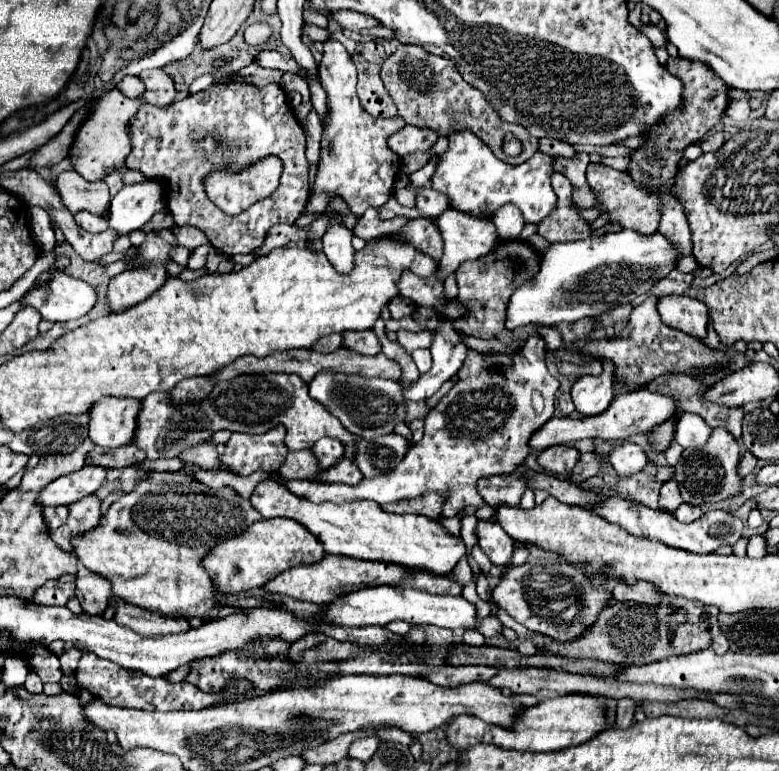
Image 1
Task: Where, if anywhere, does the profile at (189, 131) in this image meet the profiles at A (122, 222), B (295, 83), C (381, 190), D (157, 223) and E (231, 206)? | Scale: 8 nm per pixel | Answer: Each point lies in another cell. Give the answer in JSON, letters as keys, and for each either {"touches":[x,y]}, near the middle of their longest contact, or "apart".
{"A":{"touches":[164,195]},"B":{"touches":[283,88]},"C":{"touches":[305,204]},"D":{"touches":[171,216]},"E":{"touches":[237,172]}}

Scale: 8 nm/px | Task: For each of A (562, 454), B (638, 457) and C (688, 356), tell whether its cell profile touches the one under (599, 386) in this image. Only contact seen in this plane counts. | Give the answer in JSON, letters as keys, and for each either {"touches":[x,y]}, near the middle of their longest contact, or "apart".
{"A":"apart","B":"apart","C":{"touches":[613,365]}}

